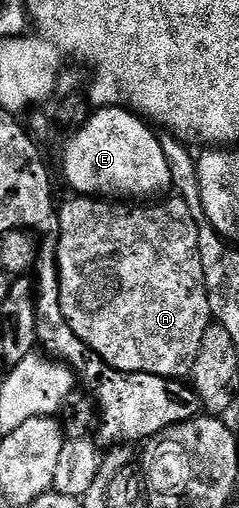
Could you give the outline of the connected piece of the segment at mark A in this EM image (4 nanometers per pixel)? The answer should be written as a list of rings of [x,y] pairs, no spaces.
[[[75,195],[66,205],[57,209],[58,213],[58,277],[60,278],[60,306],[68,326],[96,353],[107,369],[119,372],[139,372],[167,378],[182,378],[189,373],[196,354],[200,350],[200,338],[212,322],[210,303],[204,282],[204,266],[200,262],[200,238],[196,222],[183,200],[171,198],[163,204],[154,204],[151,208],[133,208],[130,202],[111,202],[105,198]]]

